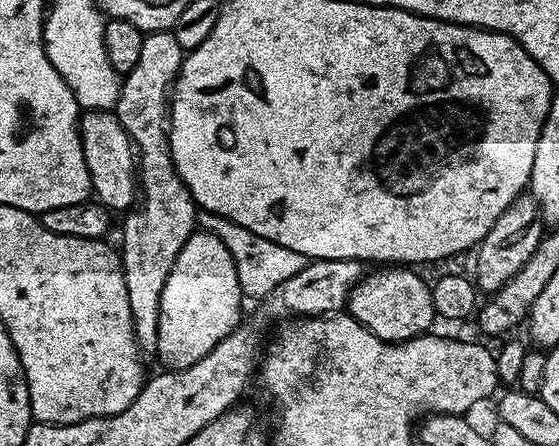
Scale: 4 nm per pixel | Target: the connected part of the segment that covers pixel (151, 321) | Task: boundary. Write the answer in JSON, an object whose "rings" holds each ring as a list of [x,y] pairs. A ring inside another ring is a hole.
{"rings":[[[156,30],[148,33],[141,44],[137,64],[122,79],[119,99],[113,111],[130,136],[131,145],[137,155],[137,186],[141,191],[141,205],[123,226],[121,261],[135,339],[139,342],[140,351],[149,356],[154,355],[157,348],[157,324],[165,280],[169,280],[169,272],[181,248],[189,241],[197,226],[196,204],[191,199],[187,186],[179,179],[167,139],[169,95],[175,78],[179,75],[179,69],[183,67],[184,57],[185,51],[181,44],[177,44],[174,32]]]}

